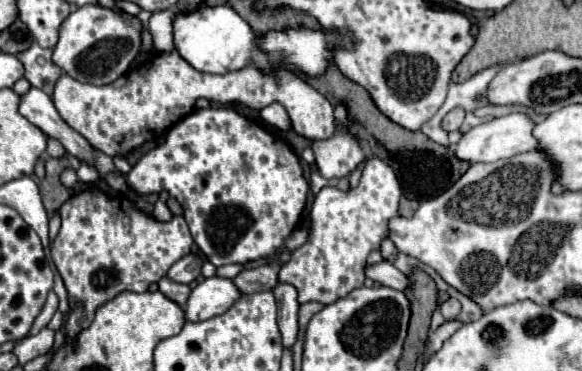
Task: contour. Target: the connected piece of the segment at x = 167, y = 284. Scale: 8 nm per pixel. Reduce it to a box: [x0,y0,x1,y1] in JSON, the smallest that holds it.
[159,276,191,306]

